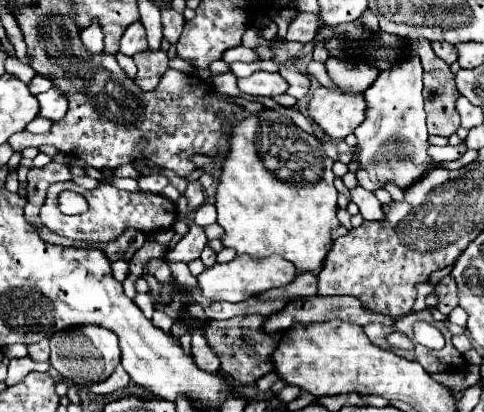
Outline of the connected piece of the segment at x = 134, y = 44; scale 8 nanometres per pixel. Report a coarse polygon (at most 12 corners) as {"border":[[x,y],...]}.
{"border":[[141,21],[131,23],[121,37],[121,53],[133,57],[147,49]]}

